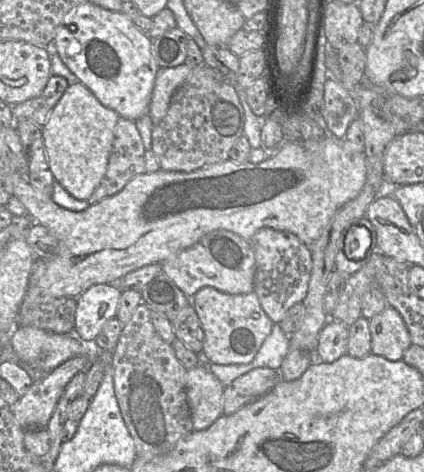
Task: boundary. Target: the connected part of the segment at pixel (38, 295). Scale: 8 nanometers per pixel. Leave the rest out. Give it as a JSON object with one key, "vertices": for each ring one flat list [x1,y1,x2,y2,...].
{"vertices":[[35,258,29,277,29,283,20,305,17,325,32,326,48,332,60,335,70,335,75,330,75,314,77,298,74,297,53,297,39,286,39,279,45,274,47,259]]}

